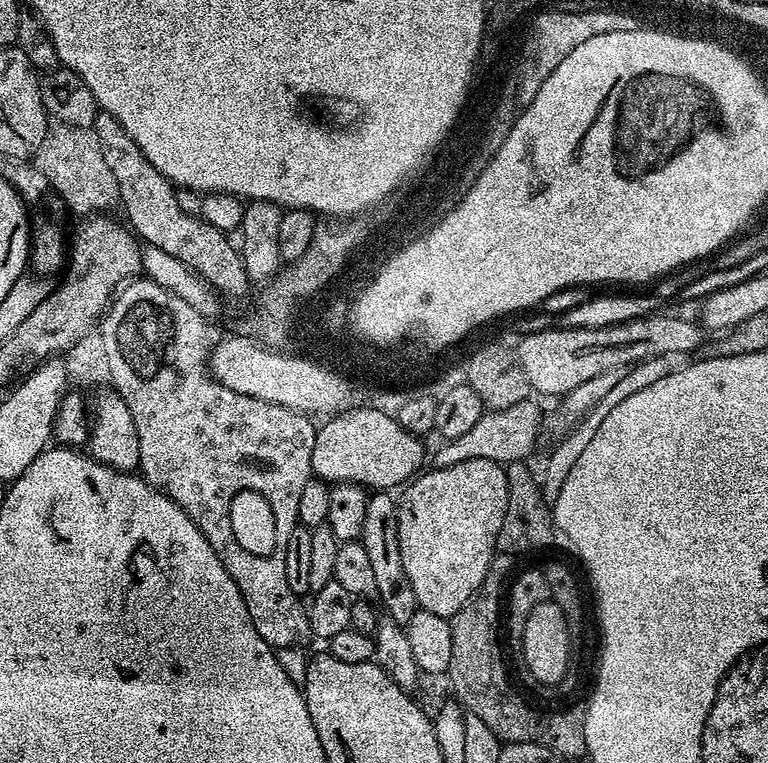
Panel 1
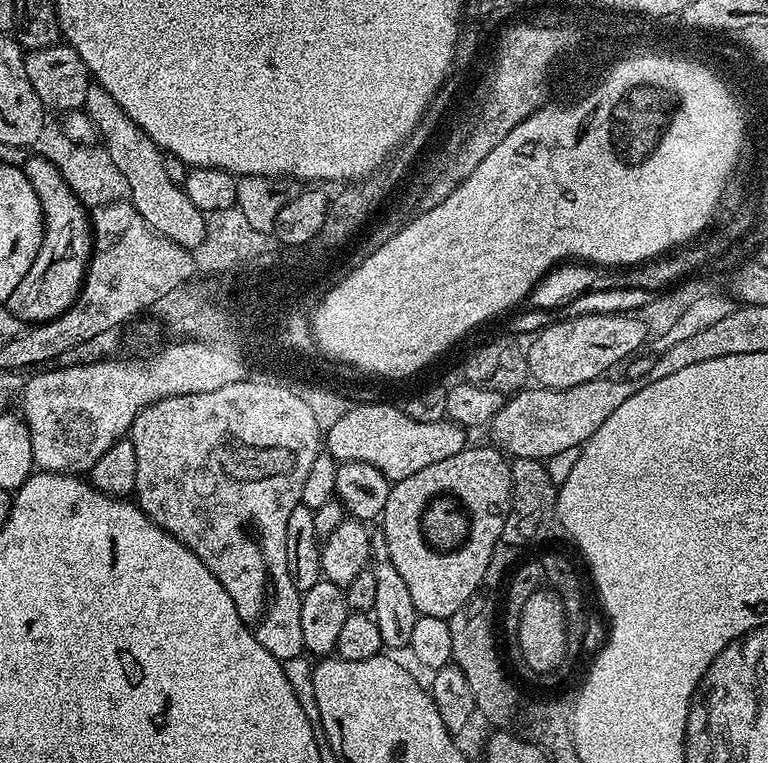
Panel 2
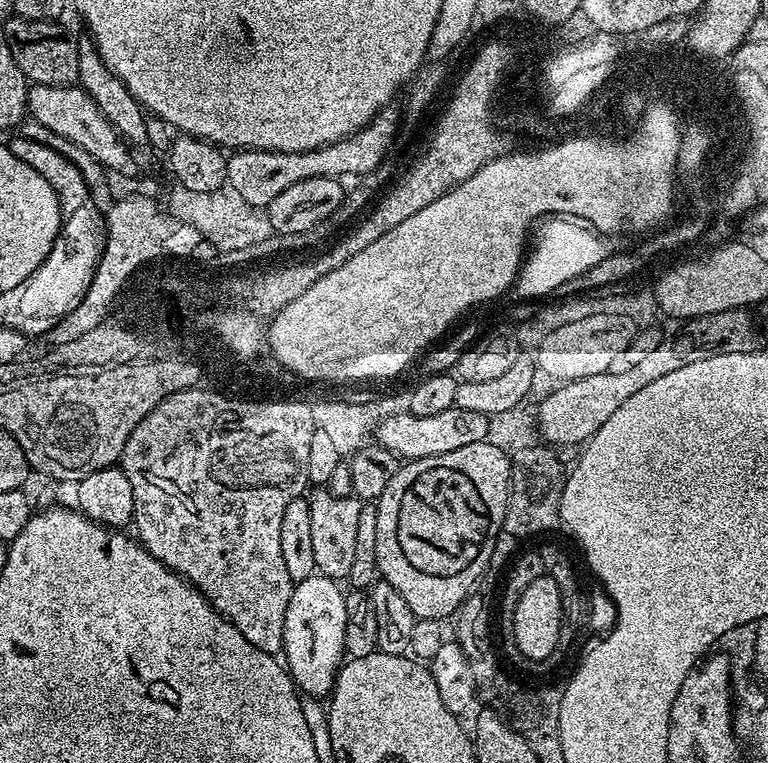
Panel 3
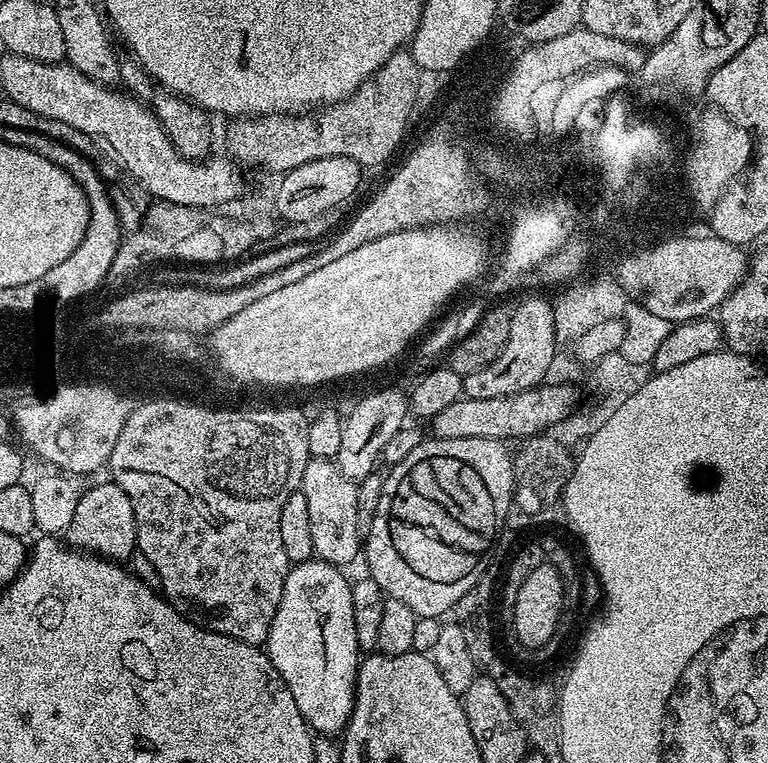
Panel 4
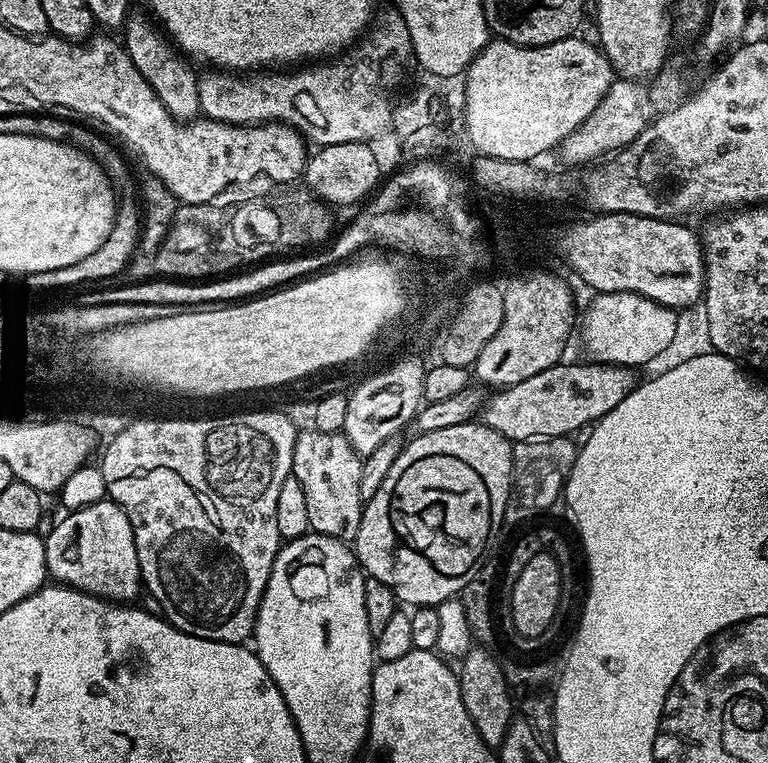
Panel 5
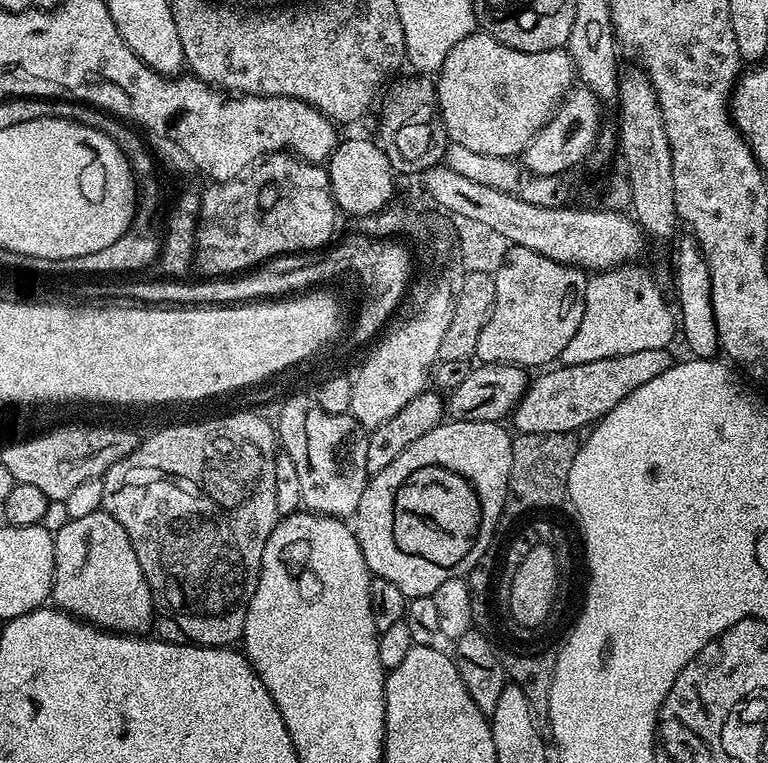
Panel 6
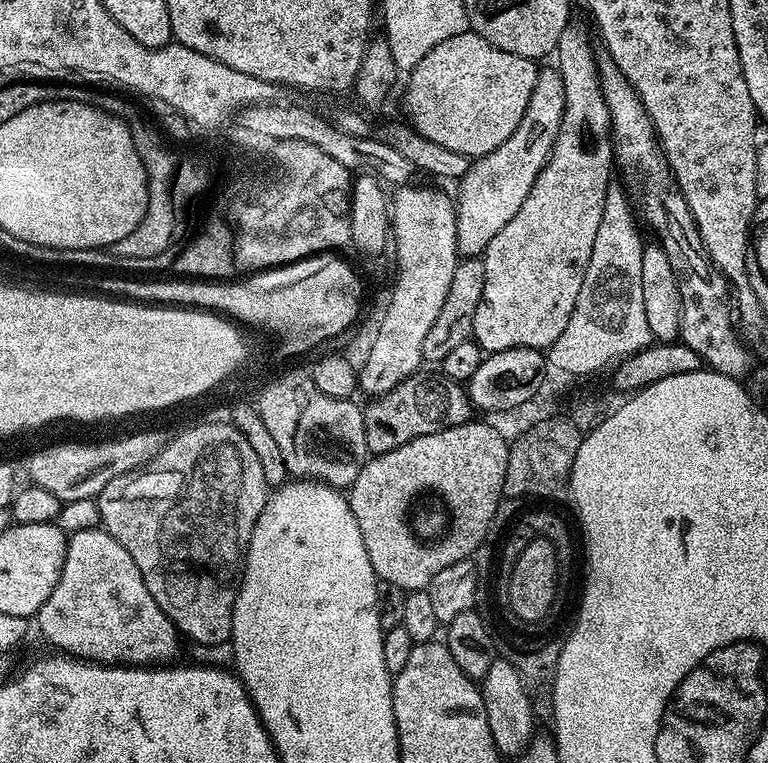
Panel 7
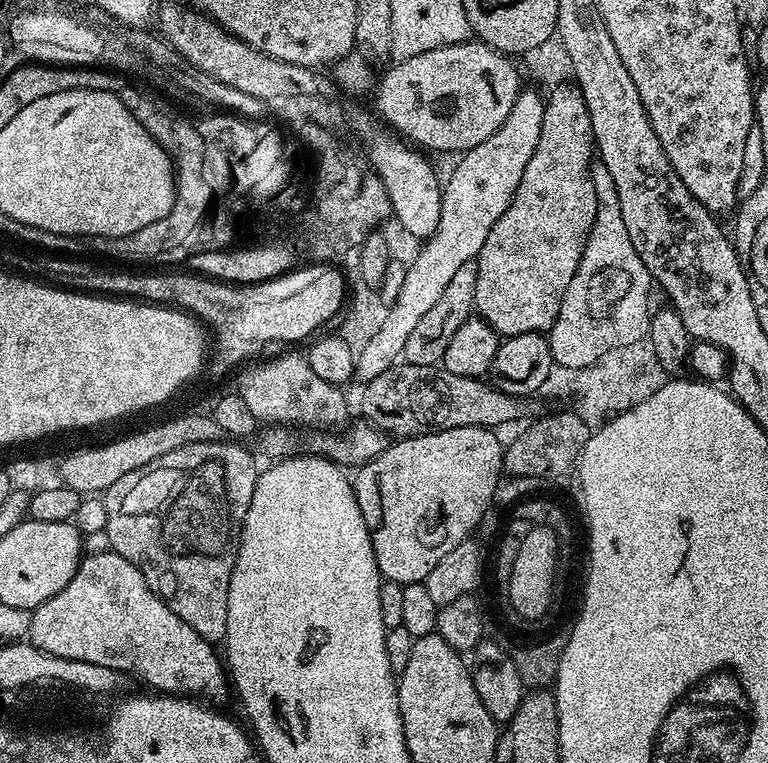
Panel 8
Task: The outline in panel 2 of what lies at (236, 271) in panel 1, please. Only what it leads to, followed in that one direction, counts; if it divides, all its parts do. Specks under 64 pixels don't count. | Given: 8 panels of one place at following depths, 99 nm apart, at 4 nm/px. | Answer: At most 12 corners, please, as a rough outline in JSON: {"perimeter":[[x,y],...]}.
{"perimeter":[[89,87],[83,111],[159,236],[198,249],[205,213],[169,177],[165,153]]}

